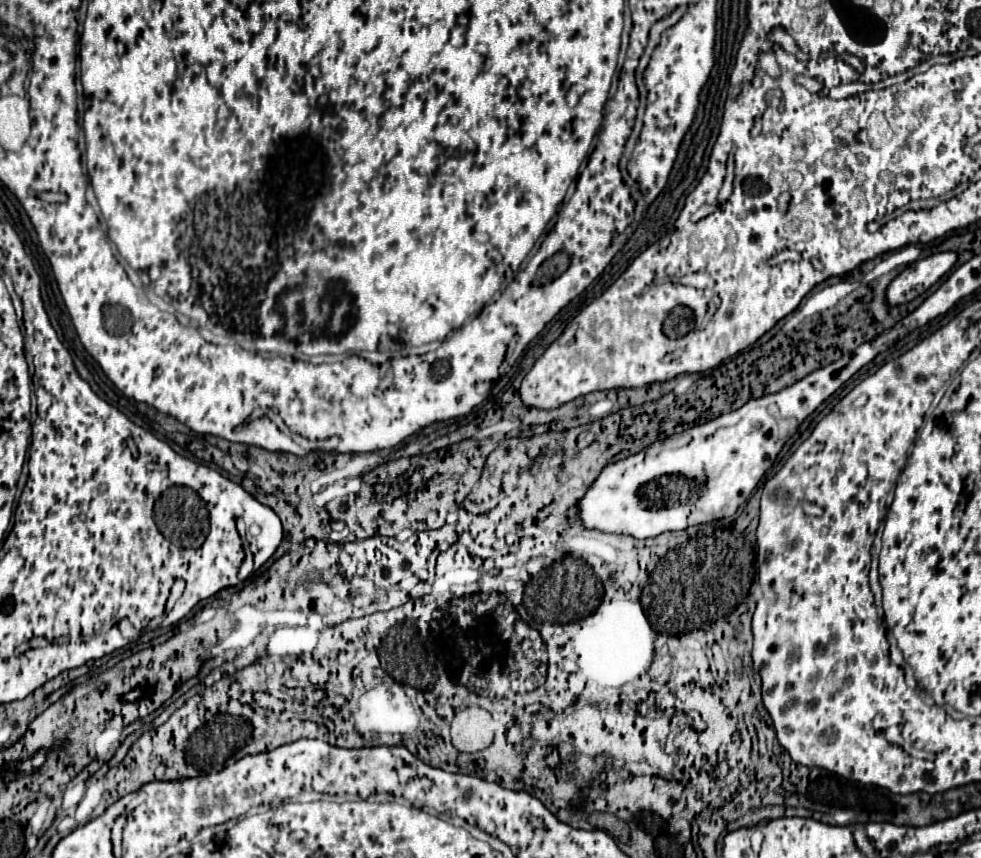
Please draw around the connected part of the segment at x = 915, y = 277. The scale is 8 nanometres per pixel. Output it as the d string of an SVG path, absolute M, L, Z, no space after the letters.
M939 252L909 264L887 288L889 304L905 304L931 288L957 262L957 252Z

